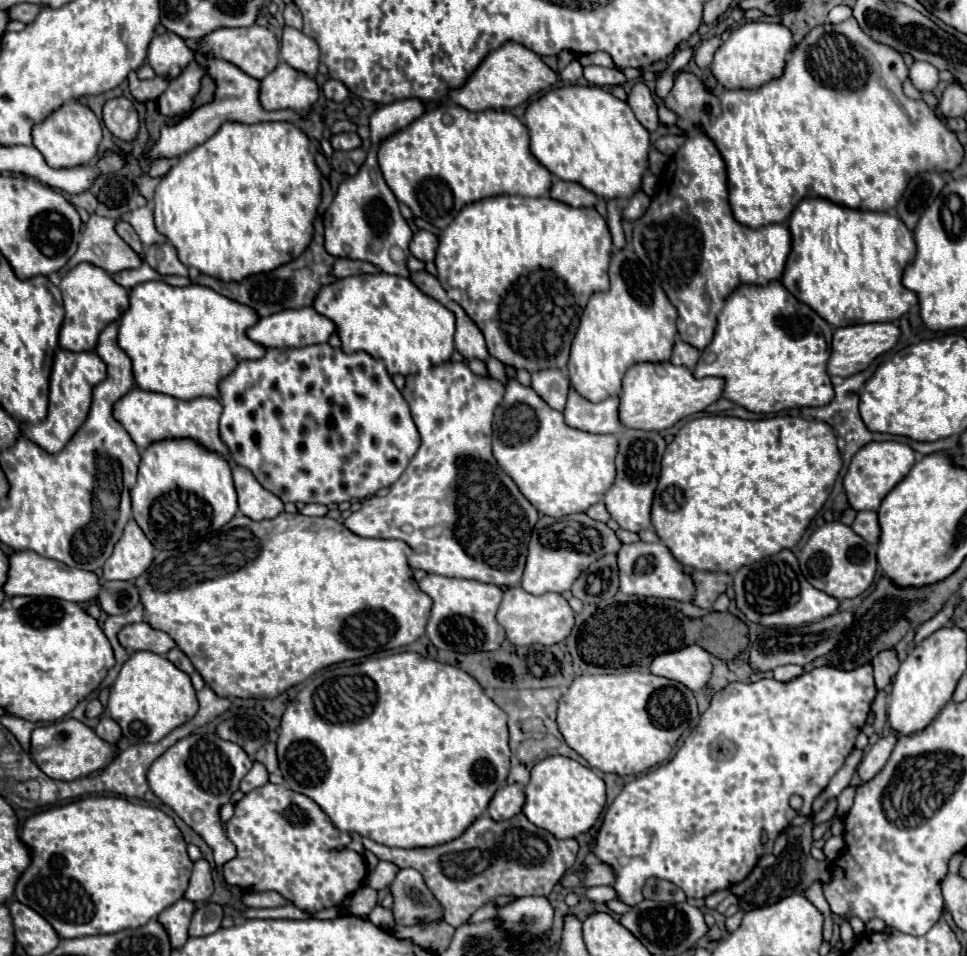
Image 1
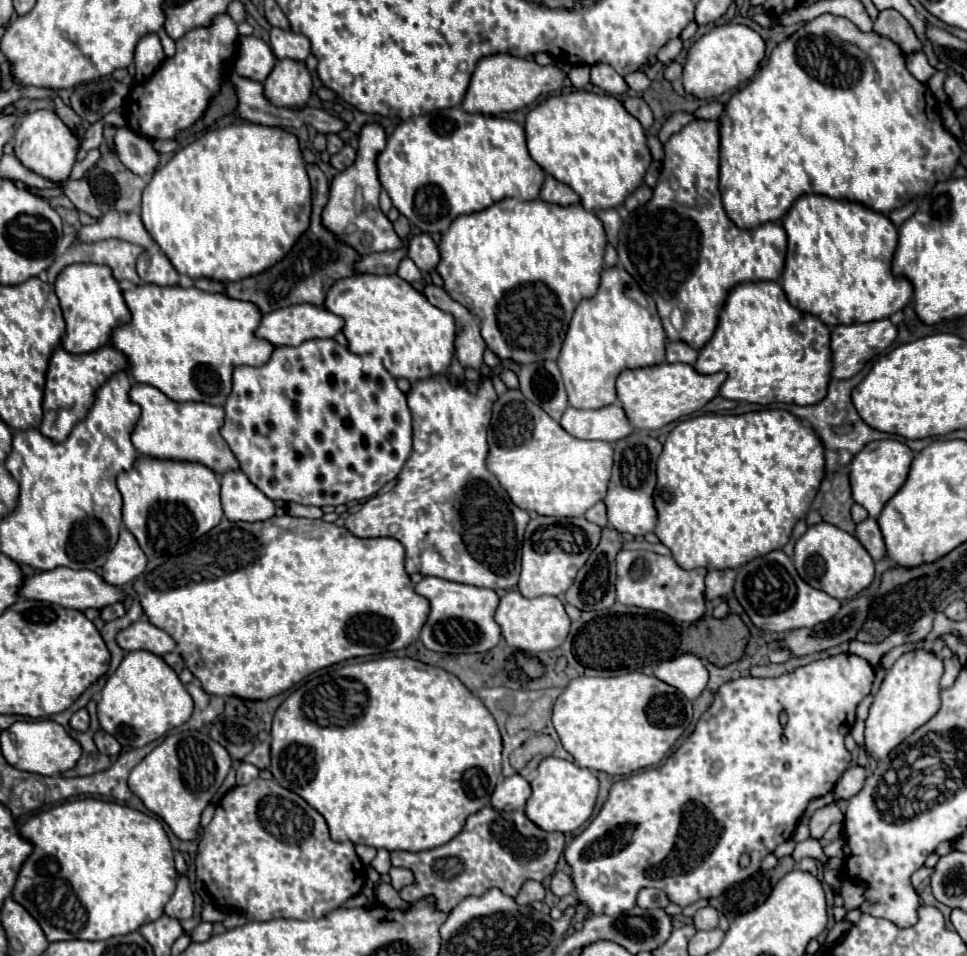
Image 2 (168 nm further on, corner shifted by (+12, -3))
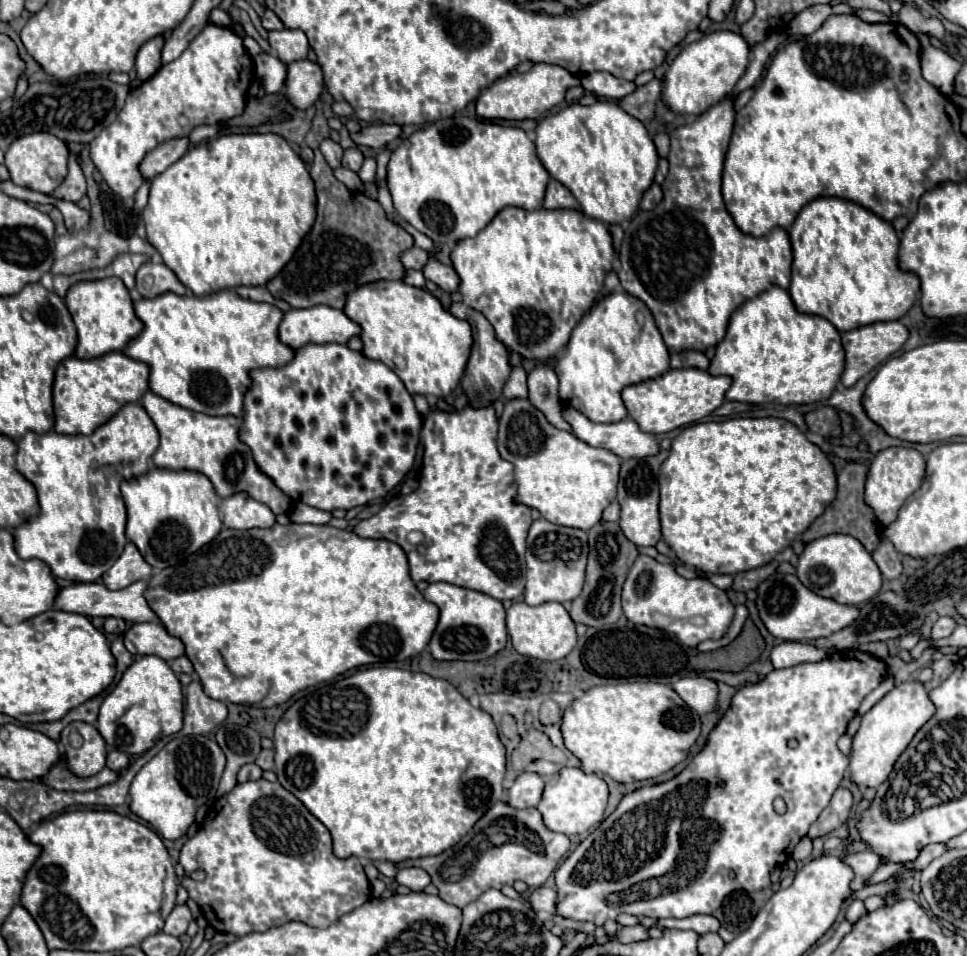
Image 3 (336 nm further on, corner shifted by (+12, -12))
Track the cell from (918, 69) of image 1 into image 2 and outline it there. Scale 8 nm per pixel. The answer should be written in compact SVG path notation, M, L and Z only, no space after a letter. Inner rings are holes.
M912 53L912 57L906 57L906 67L920 83L928 83L928 79L936 73L924 53Z

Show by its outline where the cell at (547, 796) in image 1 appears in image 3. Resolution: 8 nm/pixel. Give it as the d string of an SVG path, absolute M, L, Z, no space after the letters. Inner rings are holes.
M562 768L560 772L546 776L546 788L538 804L538 810L544 816L544 824L552 832L562 832L570 836L582 834L600 824L604 818L606 802L608 802L608 784L604 782L604 778L600 778L598 774L586 774L582 768Z

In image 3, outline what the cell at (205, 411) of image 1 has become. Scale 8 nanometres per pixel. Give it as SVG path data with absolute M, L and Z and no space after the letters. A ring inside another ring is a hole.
M146 392L142 396L142 406L146 408L148 416L154 420L158 432L160 432L160 446L156 454L152 456L154 464L158 468L170 468L170 470L194 470L202 472L210 478L214 484L214 490L220 498L232 496L236 492L244 492L250 498L256 498L258 502L264 502L274 514L284 512L284 500L286 500L286 512L292 508L292 498L284 492L264 474L260 472L252 450L238 438L238 428L242 426L242 418L236 416L206 416L200 412L192 412L188 408L176 406L162 396L154 392Z

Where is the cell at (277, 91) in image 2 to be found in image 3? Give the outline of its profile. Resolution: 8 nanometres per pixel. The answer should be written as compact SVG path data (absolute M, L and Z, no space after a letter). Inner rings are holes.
M298 60L288 66L286 78L286 96L296 108L312 106L324 88L322 68L318 62L312 60Z

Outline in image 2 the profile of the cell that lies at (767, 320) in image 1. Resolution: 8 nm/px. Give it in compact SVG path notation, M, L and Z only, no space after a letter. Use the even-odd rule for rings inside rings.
M758 281L752 285L736 285L718 315L718 327L712 339L698 351L698 361L694 369L700 375L728 373L720 395L732 401L746 401L758 405L770 403L794 403L794 405L814 405L826 397L830 381L830 331L814 315L792 307L786 299L782 287L774 281Z

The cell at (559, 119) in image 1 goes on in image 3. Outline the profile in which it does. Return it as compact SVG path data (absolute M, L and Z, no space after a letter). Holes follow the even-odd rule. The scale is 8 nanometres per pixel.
M598 100L592 106L570 104L560 112L544 118L536 128L536 152L542 164L546 166L546 170L550 172L550 176L562 182L564 186L568 186L568 190L572 190L572 194L580 202L582 212L588 218L606 224L620 224L638 210L642 194L654 182L654 174L658 166L656 146L646 126L634 116L620 110L620 106L612 100Z

